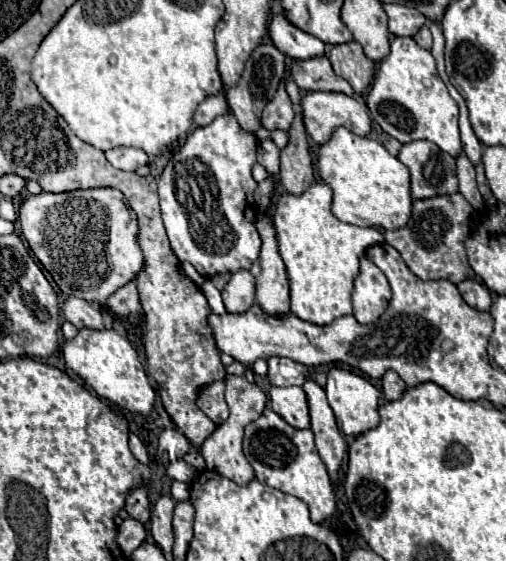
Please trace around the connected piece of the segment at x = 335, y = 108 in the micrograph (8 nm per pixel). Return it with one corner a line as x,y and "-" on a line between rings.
306,92
306,94
302,94
302,114
304,114
306,132
312,136
312,140
316,144
326,144
332,138
334,130
340,126
348,128
350,132
354,132
358,136
368,136
372,130
372,120
366,112
366,106
352,96
338,94
338,92

